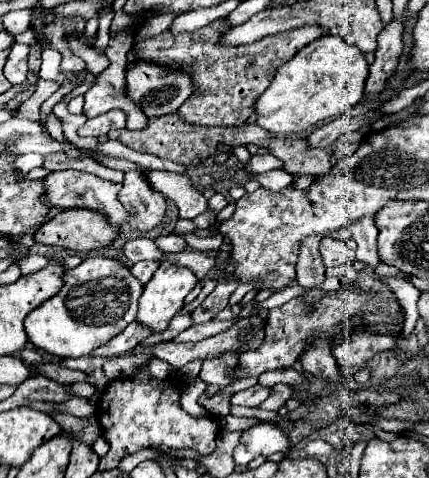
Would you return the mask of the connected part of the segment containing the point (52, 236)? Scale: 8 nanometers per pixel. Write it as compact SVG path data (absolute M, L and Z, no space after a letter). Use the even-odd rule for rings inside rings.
M63 210L47 220L35 234L37 244L61 246L75 252L89 252L109 246L117 238L119 228L113 228L103 214L93 210Z

